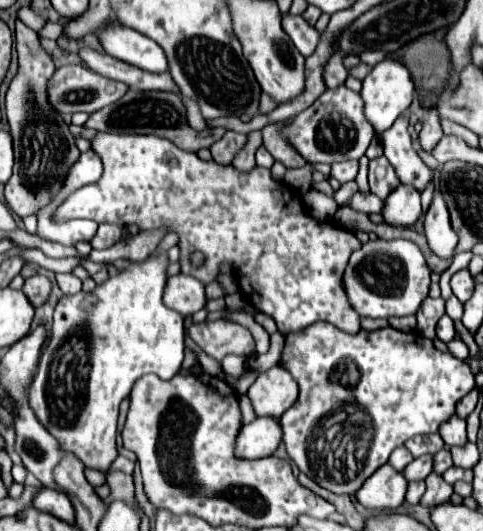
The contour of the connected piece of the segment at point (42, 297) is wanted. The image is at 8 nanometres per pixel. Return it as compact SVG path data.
M32 276L24 282L22 292L26 294L26 298L30 300L32 306L40 306L46 302L48 294L50 294L50 280L46 276Z

